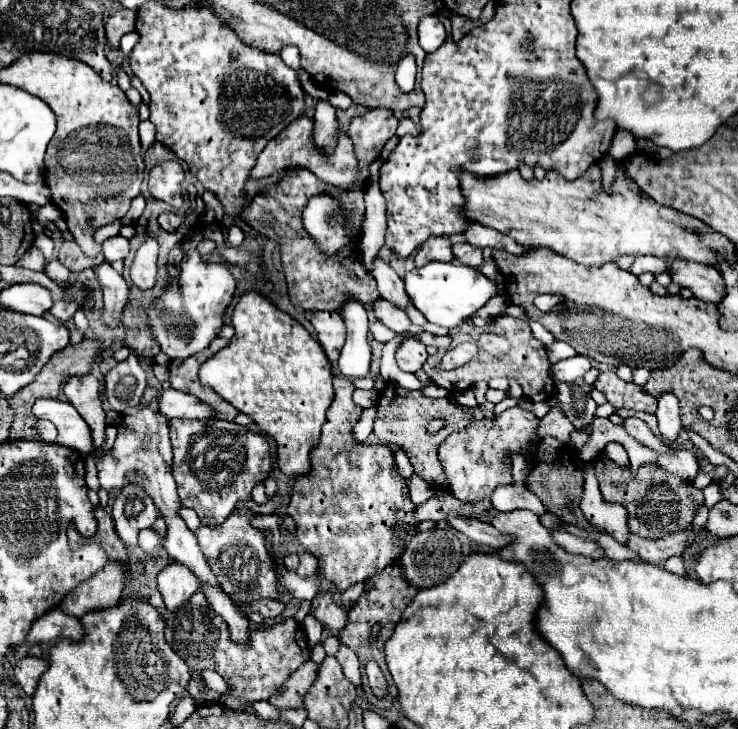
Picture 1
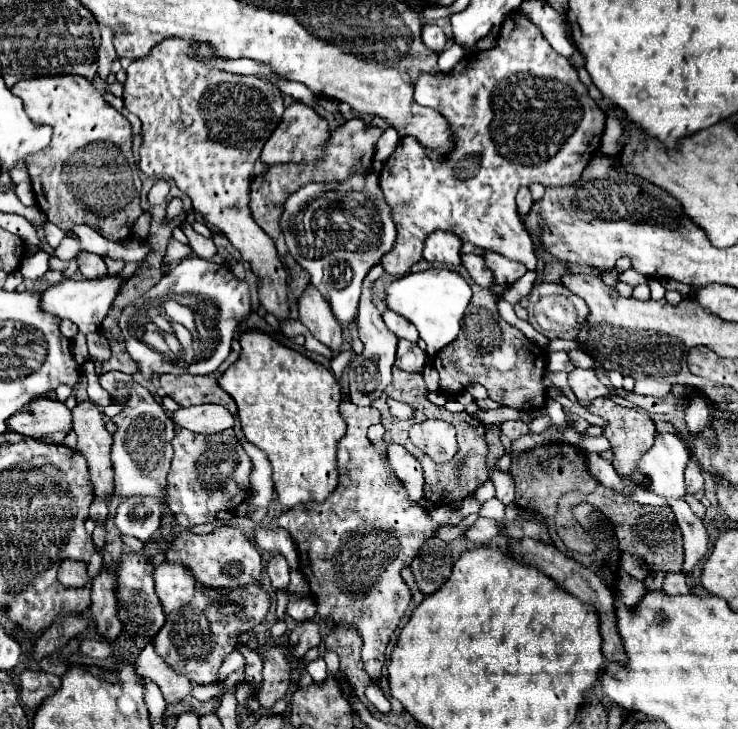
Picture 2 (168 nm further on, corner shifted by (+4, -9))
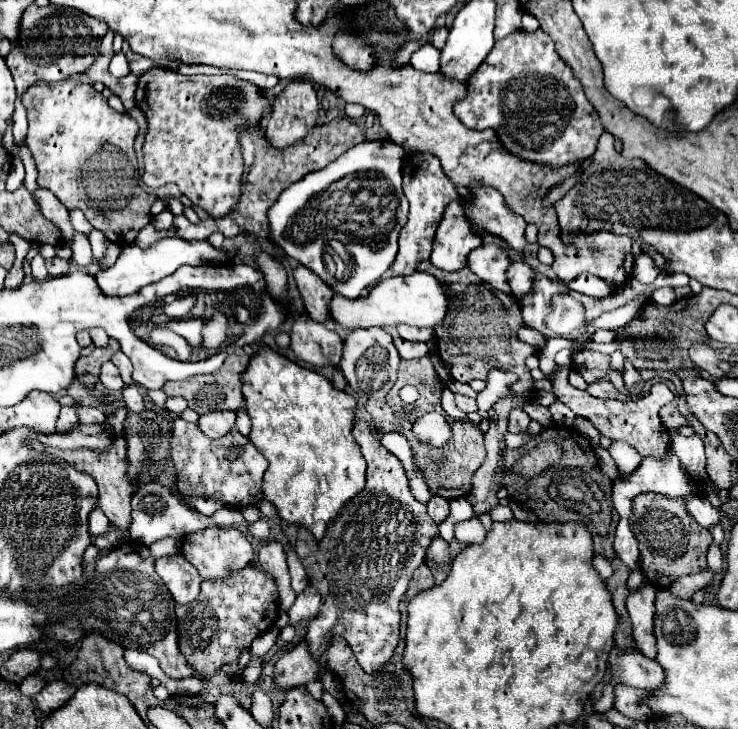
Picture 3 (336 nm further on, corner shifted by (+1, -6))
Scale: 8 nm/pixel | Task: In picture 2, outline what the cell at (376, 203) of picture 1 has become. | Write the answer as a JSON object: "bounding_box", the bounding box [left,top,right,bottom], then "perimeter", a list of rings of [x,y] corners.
{"bounding_box":[349,265,397,405],"perimeter":[[[375,265],[369,272],[369,277],[362,285],[361,303],[357,313],[357,327],[359,327],[359,339],[363,343],[363,353],[357,355],[353,365],[349,365],[349,397],[355,405],[371,405],[375,399],[381,397],[383,389],[391,383],[391,367],[395,363],[395,351],[397,351],[397,337],[385,327],[381,313],[371,301],[371,283],[379,278],[384,269],[381,265]]]}

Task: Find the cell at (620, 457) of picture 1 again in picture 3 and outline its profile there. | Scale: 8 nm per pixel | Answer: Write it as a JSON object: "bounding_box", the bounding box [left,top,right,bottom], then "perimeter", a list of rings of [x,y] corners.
{"bounding_box":[708,542,722,572],"perimeter":[[[712,542],[710,544],[710,548],[708,548],[708,566],[712,568],[712,572],[718,572],[718,570],[722,570],[722,552],[720,552],[720,548],[718,548],[718,544],[716,542]]]}

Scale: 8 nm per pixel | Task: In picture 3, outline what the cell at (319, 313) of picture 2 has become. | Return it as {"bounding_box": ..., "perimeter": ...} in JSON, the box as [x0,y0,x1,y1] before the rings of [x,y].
{"bounding_box":[294,266,336,324],"perimeter":[[[298,266],[294,270],[294,280],[296,280],[298,292],[304,300],[308,316],[322,324],[336,324],[332,320],[332,314],[328,314],[328,304],[334,296],[332,288],[328,288],[328,284],[324,284],[314,272],[310,272],[304,266]]]}

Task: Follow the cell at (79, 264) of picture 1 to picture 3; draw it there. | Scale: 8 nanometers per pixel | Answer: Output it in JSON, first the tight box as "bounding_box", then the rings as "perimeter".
{"bounding_box":[46,256,70,276],"perimeter":[[[58,256],[46,260],[46,266],[48,266],[50,276],[62,276],[62,274],[66,274],[70,270],[70,262],[68,260],[62,260]]]}

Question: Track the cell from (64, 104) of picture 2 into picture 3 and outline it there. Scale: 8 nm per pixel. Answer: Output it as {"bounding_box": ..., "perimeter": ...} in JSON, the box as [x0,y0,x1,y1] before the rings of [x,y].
{"bounding_box":[22,80,158,246],"perimeter":[[[64,80],[56,84],[38,82],[22,94],[22,104],[28,112],[28,138],[26,146],[38,168],[38,186],[50,190],[68,210],[78,208],[84,212],[88,222],[100,230],[110,242],[118,246],[128,246],[134,242],[136,234],[152,220],[150,206],[158,196],[148,194],[142,188],[138,174],[138,162],[134,154],[134,138],[138,134],[138,124],[128,114],[120,114],[104,100],[92,84],[82,84],[74,80]]]}

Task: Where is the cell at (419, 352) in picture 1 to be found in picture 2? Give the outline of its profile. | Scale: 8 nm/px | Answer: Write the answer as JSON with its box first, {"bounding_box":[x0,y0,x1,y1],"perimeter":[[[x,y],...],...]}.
{"bounding_box":[395,341,427,371],"perimeter":[[[399,341],[397,345],[397,361],[395,365],[403,371],[423,371],[427,363],[427,353],[417,345],[409,341]]]}

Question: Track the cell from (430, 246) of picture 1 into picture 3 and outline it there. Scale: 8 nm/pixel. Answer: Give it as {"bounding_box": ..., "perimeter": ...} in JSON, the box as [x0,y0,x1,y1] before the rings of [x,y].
{"bounding_box":[430,202,482,272],"perimeter":[[[450,202],[434,236],[430,262],[442,270],[456,272],[466,266],[466,256],[482,244],[482,238],[472,232],[460,202]]]}

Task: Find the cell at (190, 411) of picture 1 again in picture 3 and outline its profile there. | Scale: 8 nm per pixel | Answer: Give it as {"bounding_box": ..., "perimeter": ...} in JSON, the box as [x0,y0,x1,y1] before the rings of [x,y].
{"bounding_box":[198,410,236,438],"perimeter":[[[216,410],[216,412],[208,412],[208,414],[200,416],[198,426],[210,438],[222,438],[234,428],[234,420],[236,420],[234,412],[230,412],[230,410],[222,410],[220,412],[220,410]]]}

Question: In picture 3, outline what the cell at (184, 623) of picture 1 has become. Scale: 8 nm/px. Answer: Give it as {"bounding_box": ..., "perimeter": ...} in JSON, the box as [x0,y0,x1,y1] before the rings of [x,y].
{"bounding_box":[176,566,278,678],"perimeter":[[[248,566],[228,580],[202,582],[200,596],[188,606],[176,606],[176,616],[180,654],[196,668],[196,676],[212,678],[220,666],[238,660],[256,636],[272,628],[278,618],[276,584],[266,572]]]}

